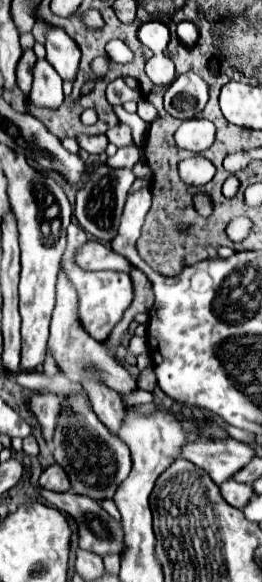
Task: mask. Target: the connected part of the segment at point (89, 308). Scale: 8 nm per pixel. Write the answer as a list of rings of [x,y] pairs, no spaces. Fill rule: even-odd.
[[[71,223],[67,227],[67,249],[63,253],[61,267],[79,295],[79,323],[95,341],[103,343],[107,339],[107,335],[111,333],[113,325],[117,325],[117,321],[123,317],[125,309],[131,305],[133,285],[131,285],[131,277],[127,273],[121,273],[121,271],[85,271],[85,269],[79,269],[77,265],[73,265],[73,255],[79,249],[81,241],[85,241],[85,239],[87,239],[87,233],[79,225]]]

